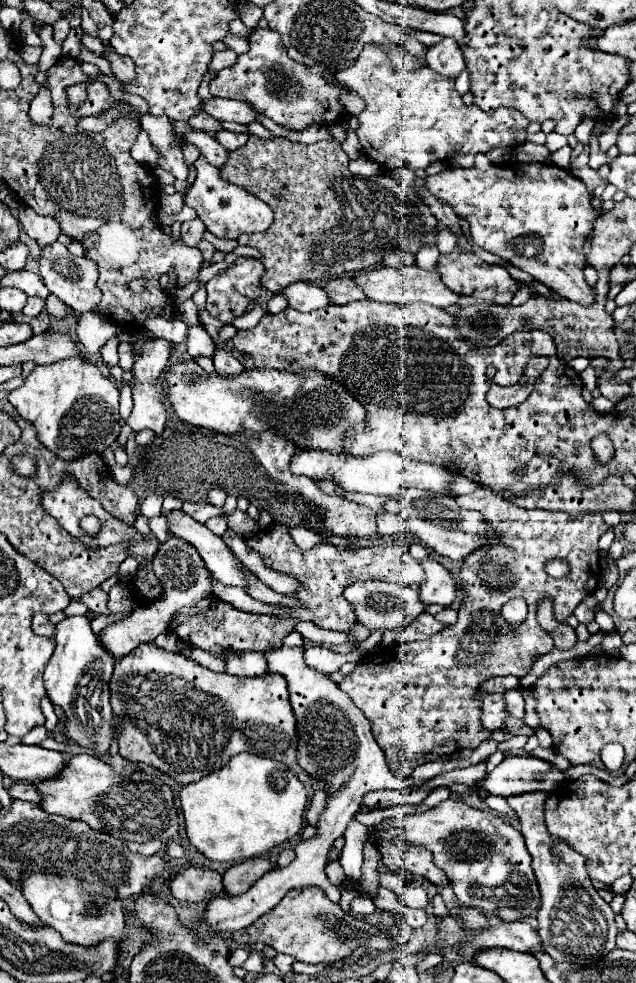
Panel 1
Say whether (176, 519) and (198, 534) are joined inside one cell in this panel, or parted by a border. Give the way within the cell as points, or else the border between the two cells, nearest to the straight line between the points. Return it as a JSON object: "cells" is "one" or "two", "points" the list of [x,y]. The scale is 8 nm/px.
{"cells":"one","points":[[186,530]]}

